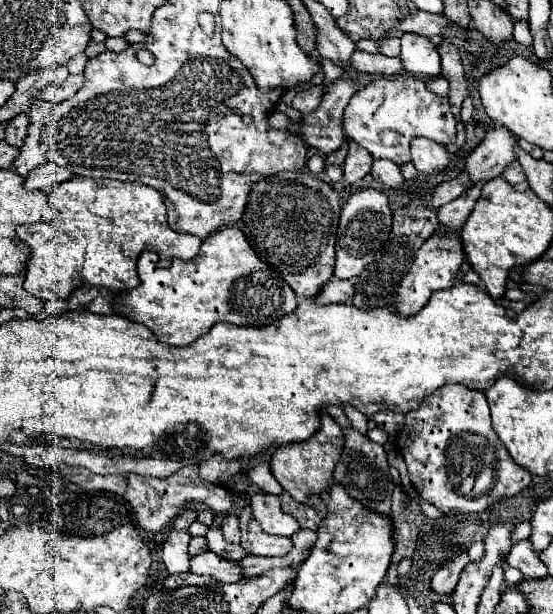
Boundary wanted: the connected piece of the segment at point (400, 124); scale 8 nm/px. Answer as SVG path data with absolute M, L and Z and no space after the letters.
M412 75L390 77L390 79L376 79L368 83L350 99L350 103L344 109L344 131L352 141L356 141L366 151L370 151L374 159L388 159L400 167L404 163L410 163L410 143L416 137L426 137L440 145L454 143L456 141L456 117L450 113L448 97L432 93L426 87L424 79L416 79Z

